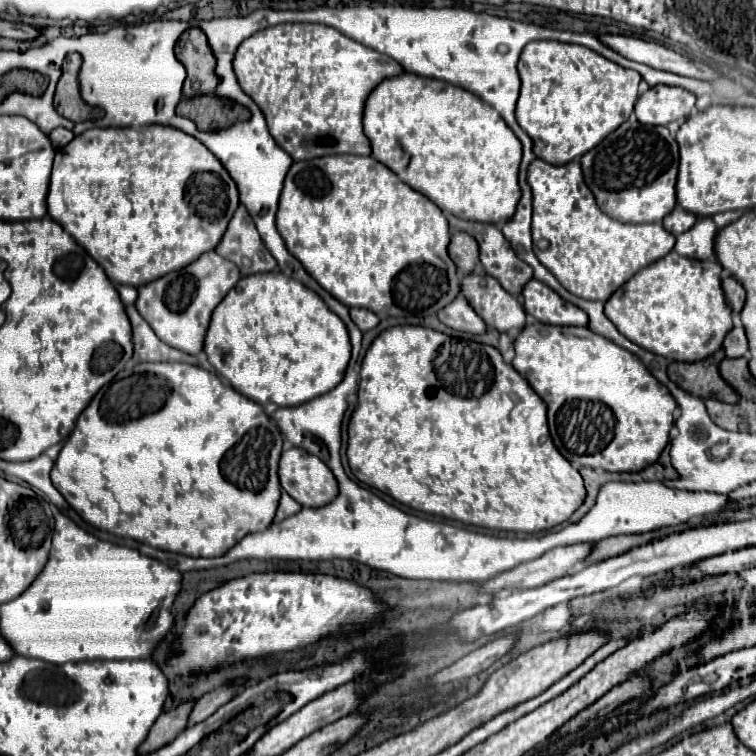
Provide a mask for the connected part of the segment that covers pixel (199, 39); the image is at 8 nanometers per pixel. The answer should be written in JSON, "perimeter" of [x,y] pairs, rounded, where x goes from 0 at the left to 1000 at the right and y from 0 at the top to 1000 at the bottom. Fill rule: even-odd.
{"perimeter":[[[249,37],[233,56],[233,77],[243,85],[249,101],[243,108],[246,127],[280,124],[288,114],[286,77],[278,66],[267,37]]]}

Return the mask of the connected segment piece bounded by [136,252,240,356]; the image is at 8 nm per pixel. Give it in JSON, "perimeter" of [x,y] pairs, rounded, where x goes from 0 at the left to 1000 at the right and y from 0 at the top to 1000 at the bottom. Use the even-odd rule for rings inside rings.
{"perimeter":[[[275,333],[246,354],[183,381],[180,407],[214,452],[259,471],[270,460],[270,444],[278,429],[280,410],[294,399],[302,384],[312,378],[315,370],[317,357],[312,354],[312,349],[302,347],[286,333]]]}

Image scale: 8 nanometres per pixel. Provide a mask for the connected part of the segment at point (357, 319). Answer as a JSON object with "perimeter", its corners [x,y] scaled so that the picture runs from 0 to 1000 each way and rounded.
{"perimeter":[[[466,407],[466,410],[463,410],[463,418],[468,421],[468,429],[471,429],[479,439],[487,439],[487,437],[497,434],[500,426],[503,426],[495,413],[479,410],[479,407]]]}

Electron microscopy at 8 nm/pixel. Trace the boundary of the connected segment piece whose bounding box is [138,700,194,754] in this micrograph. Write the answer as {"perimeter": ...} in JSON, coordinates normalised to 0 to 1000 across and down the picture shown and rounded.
{"perimeter":[[[257,926],[241,929],[238,934],[233,934],[225,942],[214,942],[209,947],[209,952],[204,955],[204,960],[198,963],[193,981],[183,989],[183,997],[204,995],[204,992],[220,987],[220,981],[228,981],[249,960],[249,950],[251,950],[254,937],[257,937]]]}

